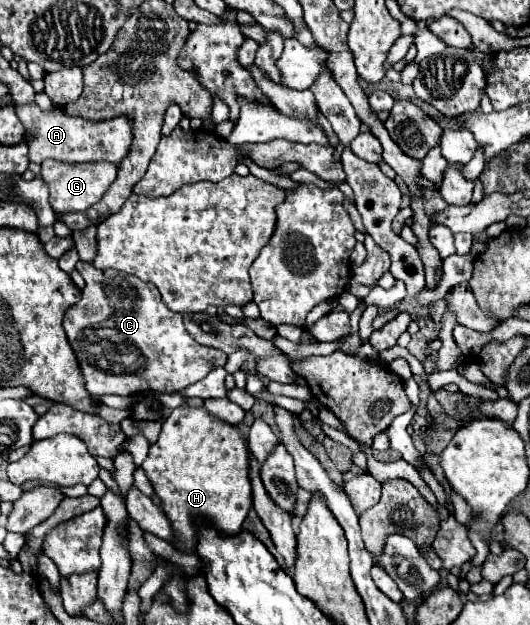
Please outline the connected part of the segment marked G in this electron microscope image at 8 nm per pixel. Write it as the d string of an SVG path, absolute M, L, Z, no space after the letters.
M46 159L42 163L42 179L46 181L50 189L50 205L52 209L62 215L62 213L72 213L72 211L84 211L98 203L106 189L114 183L116 177L116 165L98 161L98 163L60 163L54 159Z

